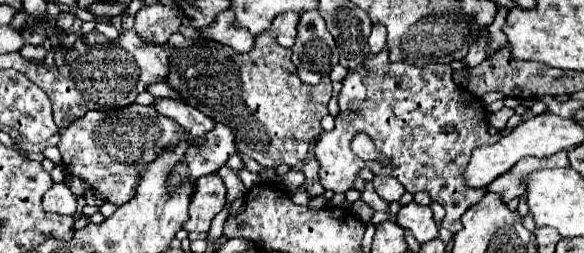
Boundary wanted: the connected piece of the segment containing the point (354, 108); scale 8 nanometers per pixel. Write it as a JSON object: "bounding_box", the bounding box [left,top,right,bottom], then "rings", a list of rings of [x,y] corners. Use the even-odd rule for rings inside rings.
{"bounding_box":[314,50,502,234],"rings":[[[382,50],[380,54],[364,60],[364,64],[356,66],[354,70],[348,70],[338,102],[340,102],[340,114],[336,116],[334,130],[324,132],[314,148],[316,160],[320,162],[322,186],[332,192],[348,192],[350,188],[354,188],[354,180],[362,168],[368,168],[374,174],[390,174],[402,182],[406,192],[426,192],[434,202],[442,204],[446,210],[446,218],[442,220],[442,226],[450,230],[452,234],[456,234],[462,228],[462,222],[460,222],[462,214],[486,194],[484,188],[480,190],[464,188],[462,170],[470,160],[470,152],[476,146],[496,142],[502,134],[496,134],[496,136],[488,134],[488,116],[486,116],[486,128],[484,128],[482,100],[452,82],[450,64],[430,64],[430,66],[418,68],[404,62],[390,62],[388,50]],[[446,124],[456,124],[456,130],[452,134],[446,134],[442,130]],[[356,132],[366,132],[374,140],[376,148],[390,158],[390,164],[382,166],[376,160],[362,162],[360,158],[356,158],[350,150],[350,140]]]}

